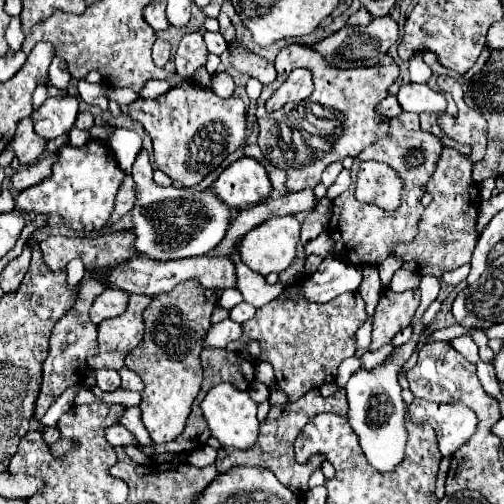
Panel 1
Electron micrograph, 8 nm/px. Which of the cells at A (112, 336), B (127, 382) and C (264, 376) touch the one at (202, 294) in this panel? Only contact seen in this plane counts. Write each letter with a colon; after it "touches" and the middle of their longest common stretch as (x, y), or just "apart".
A: touches (143, 332)
B: touches (138, 376)
C: apart

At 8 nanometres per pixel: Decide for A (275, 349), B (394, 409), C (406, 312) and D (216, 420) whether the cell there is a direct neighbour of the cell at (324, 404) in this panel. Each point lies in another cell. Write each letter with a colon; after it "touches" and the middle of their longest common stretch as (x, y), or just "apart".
A: touches (303, 394)
B: touches (347, 401)
C: apart
D: touches (250, 447)

